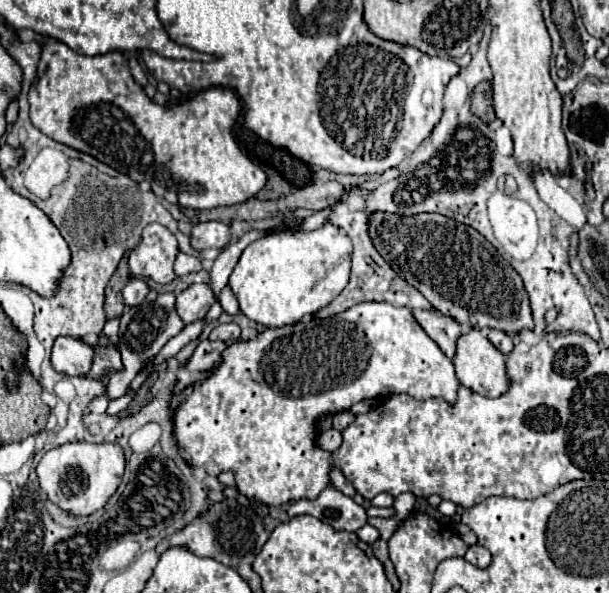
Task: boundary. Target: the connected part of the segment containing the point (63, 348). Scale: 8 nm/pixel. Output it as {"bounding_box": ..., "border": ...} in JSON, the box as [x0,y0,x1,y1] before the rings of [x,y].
{"bounding_box":[52,336,94,376],"border":[[[58,336],[52,346],[52,368],[56,372],[64,372],[68,376],[82,376],[90,370],[90,362],[94,360],[94,350],[76,338]]]}

